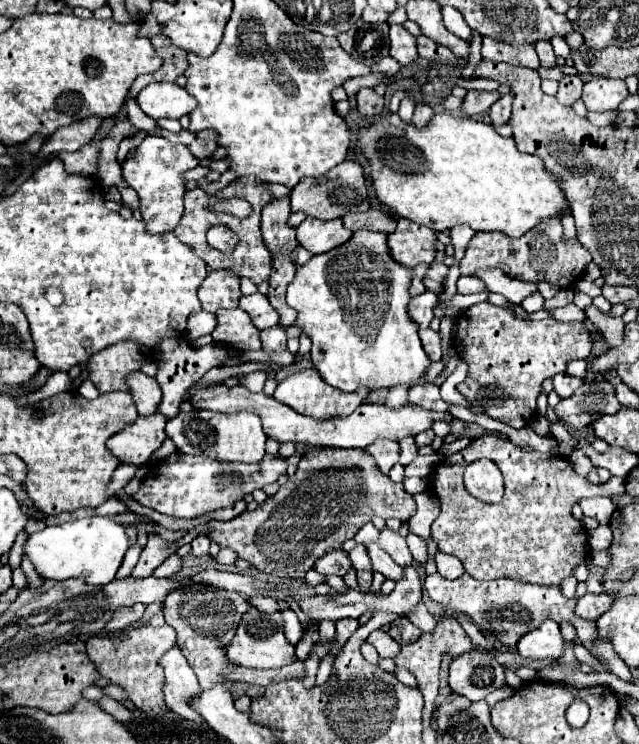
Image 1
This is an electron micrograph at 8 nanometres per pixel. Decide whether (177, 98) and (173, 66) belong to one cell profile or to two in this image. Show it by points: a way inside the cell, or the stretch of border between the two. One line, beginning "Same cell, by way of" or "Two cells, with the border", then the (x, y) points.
Two cells, with the border (136, 101), (139, 92), (141, 92), (143, 88), (146, 88), (149, 84), (152, 84), (153, 82), (176, 82)

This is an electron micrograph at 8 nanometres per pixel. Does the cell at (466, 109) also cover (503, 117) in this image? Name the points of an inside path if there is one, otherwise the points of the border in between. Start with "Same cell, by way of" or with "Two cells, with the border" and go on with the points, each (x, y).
Two cells, with the border (487, 113), (487, 110), (489, 110), (489, 108), (491, 108), (491, 106), (495, 104), (495, 102), (497, 102), (497, 100), (499, 100), (500, 96)

